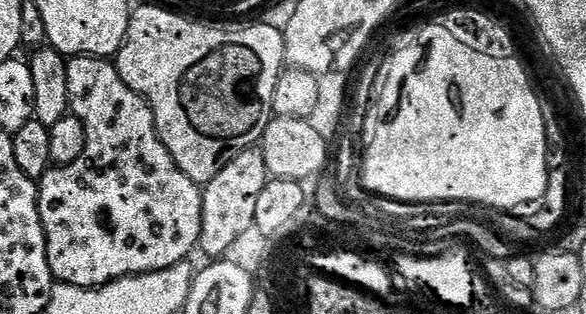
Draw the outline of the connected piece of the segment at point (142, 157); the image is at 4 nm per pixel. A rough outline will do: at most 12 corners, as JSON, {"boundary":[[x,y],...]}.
{"boundary":[[102,57],[86,151],[38,182],[53,278],[99,289],[200,244],[201,186]]}

